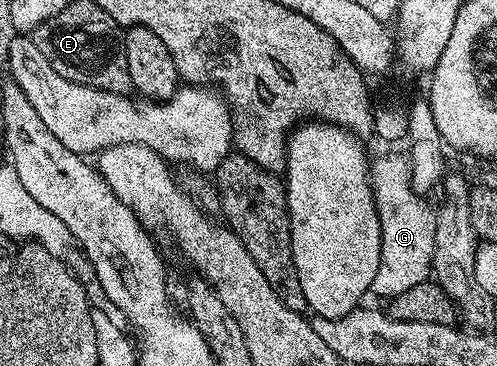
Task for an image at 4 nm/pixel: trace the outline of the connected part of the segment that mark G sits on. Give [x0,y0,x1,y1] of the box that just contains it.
[371,154,436,300]

